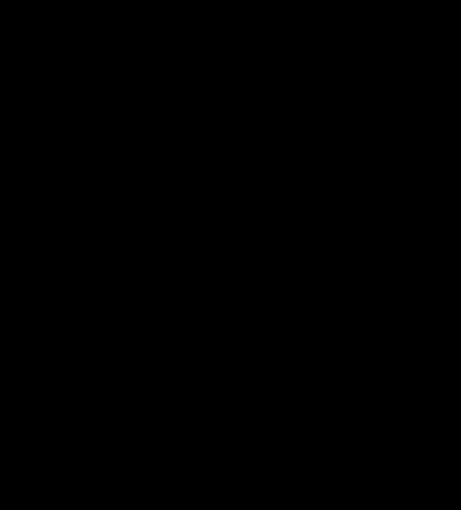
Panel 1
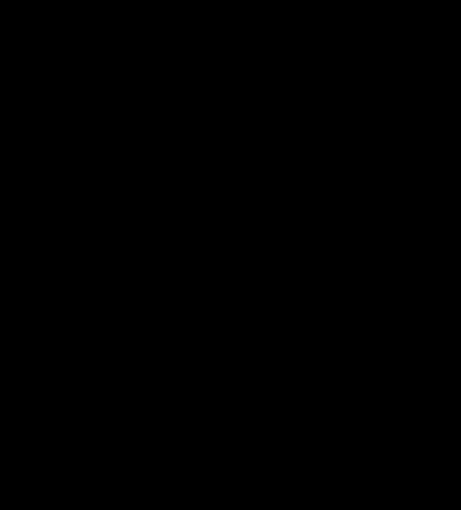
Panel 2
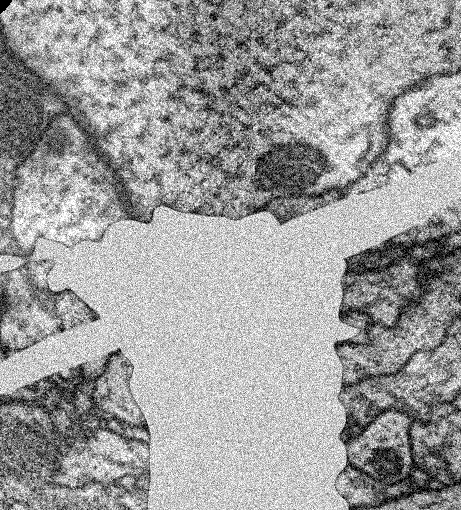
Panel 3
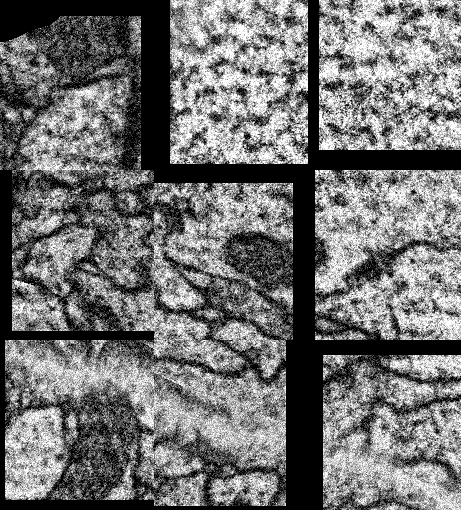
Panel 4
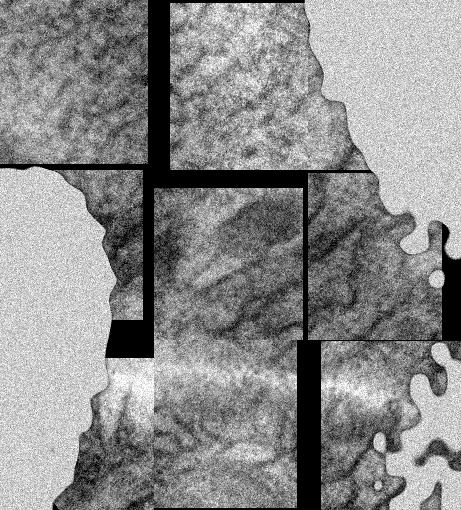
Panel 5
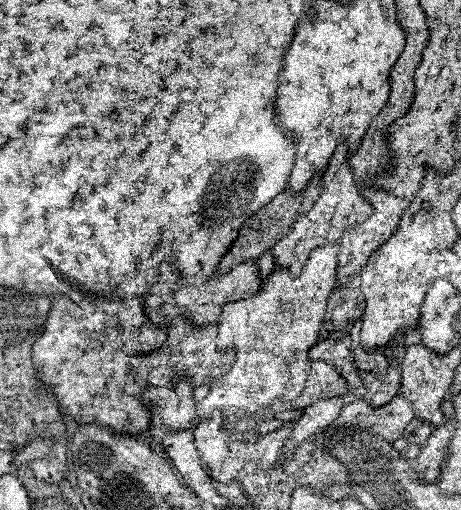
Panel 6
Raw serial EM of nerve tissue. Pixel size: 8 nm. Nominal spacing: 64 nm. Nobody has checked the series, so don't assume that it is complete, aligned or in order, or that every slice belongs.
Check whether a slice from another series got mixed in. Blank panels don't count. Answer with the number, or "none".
none

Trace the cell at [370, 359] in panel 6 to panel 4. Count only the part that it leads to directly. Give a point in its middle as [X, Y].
[187, 434]

